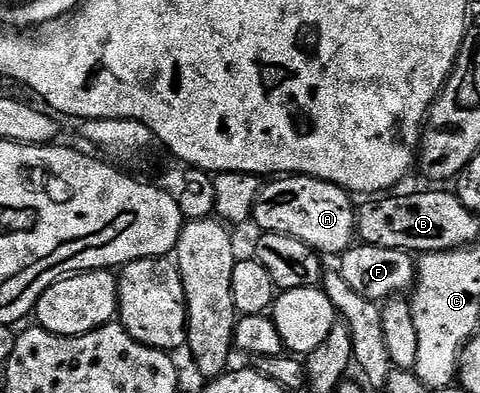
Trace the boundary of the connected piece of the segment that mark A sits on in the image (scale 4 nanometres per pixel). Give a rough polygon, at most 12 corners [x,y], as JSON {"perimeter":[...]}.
{"perimeter":[[285,174],[252,209],[326,257],[354,243],[354,197],[326,180]]}

